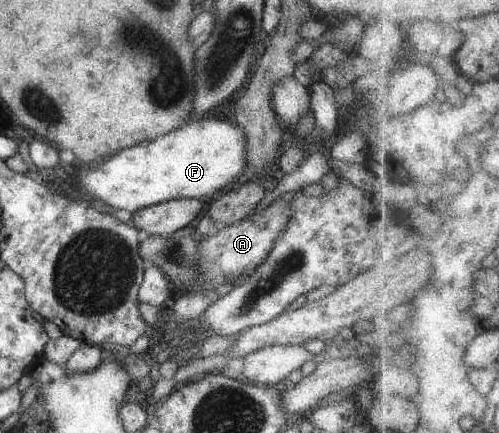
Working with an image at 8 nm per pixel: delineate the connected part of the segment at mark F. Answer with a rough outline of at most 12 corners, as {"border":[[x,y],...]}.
{"border":[[211,113],[79,166],[132,214],[244,179],[247,136]]}

